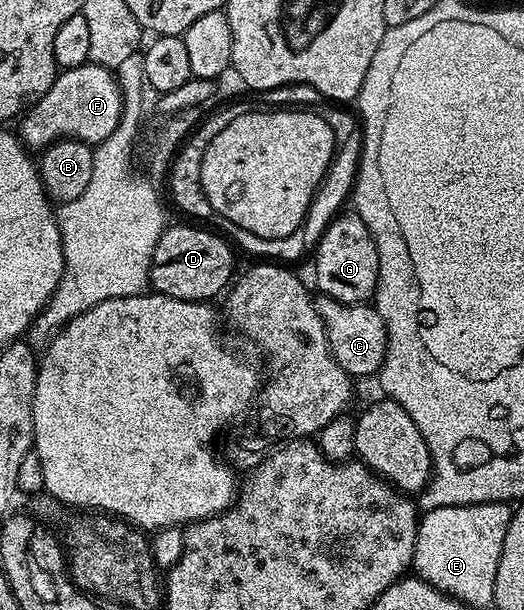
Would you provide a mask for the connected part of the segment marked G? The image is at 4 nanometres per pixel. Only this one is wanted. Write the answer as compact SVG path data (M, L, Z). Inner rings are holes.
M356 214L349 215L335 216L322 232L313 253L314 276L321 295L331 296L341 304L360 304L369 301L378 287L378 251L365 222Z

